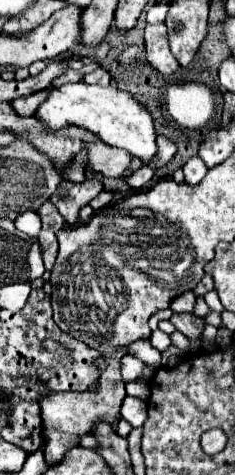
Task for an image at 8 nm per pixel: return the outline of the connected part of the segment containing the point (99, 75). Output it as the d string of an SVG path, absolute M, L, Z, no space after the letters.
M99 67L99 69L91 71L91 73L87 73L87 75L83 77L83 81L89 83L89 85L95 83L95 85L103 85L103 87L107 87L107 85L111 85L111 75L109 75L107 69Z

